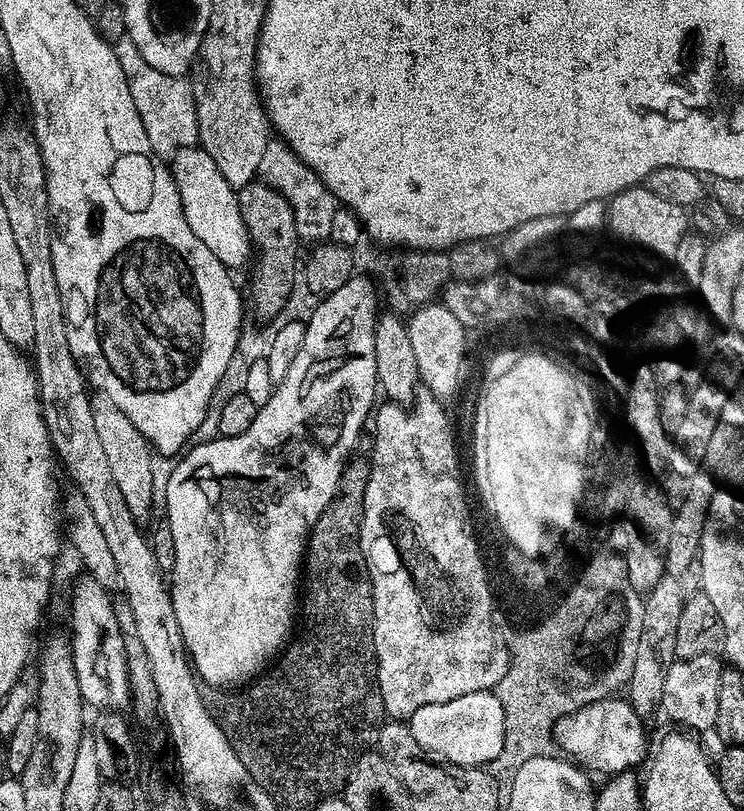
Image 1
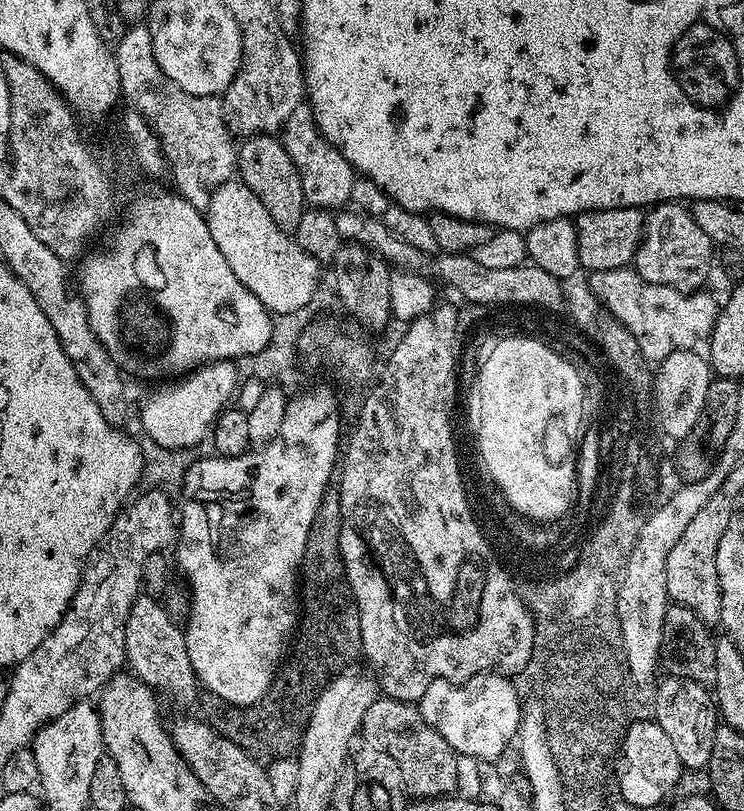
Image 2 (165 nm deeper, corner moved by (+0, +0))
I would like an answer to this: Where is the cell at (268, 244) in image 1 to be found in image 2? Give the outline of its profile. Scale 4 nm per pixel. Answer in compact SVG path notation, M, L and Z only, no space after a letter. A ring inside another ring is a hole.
M272 134L247 137L236 153L236 167L240 183L258 194L258 202L262 202L266 210L270 210L270 218L274 218L274 222L284 232L295 233L298 218L302 218L306 205L300 175L290 154L286 154L283 139Z

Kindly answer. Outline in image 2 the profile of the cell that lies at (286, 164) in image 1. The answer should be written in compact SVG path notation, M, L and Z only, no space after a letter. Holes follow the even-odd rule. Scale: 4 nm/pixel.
M305 102L291 112L282 129L282 139L286 146L286 154L294 162L302 182L302 194L305 205L313 208L340 210L348 204L350 186L358 179L352 164L342 158L338 149L318 130L311 104Z

